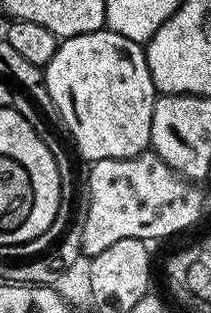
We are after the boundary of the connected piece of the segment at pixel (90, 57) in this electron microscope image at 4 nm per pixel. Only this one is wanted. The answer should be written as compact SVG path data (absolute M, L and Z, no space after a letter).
M108 27L87 35L66 37L58 44L55 55L51 55L51 63L43 66L43 72L45 86L57 108L57 117L65 120L73 136L72 144L75 149L77 144L86 162L134 157L150 148L151 111L159 94L153 86L142 42L127 39Z

